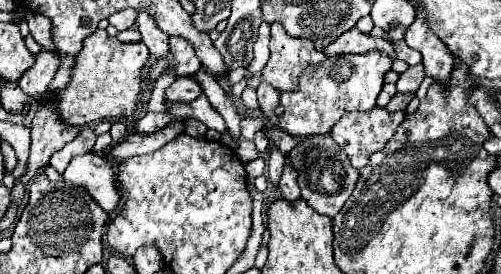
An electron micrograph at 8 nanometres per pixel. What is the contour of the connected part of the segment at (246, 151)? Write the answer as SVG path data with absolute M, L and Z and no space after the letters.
M241 138L241 154L239 154L239 158L243 160L243 164L259 158L259 152L257 152L255 144L253 142L247 142L245 138Z

